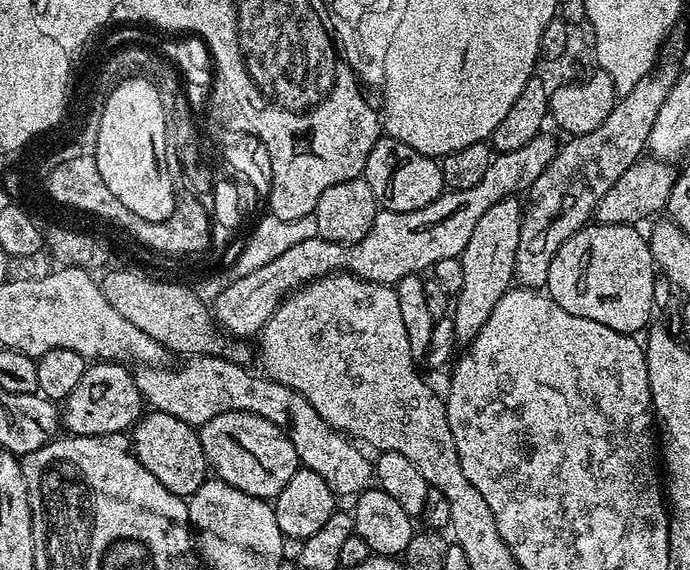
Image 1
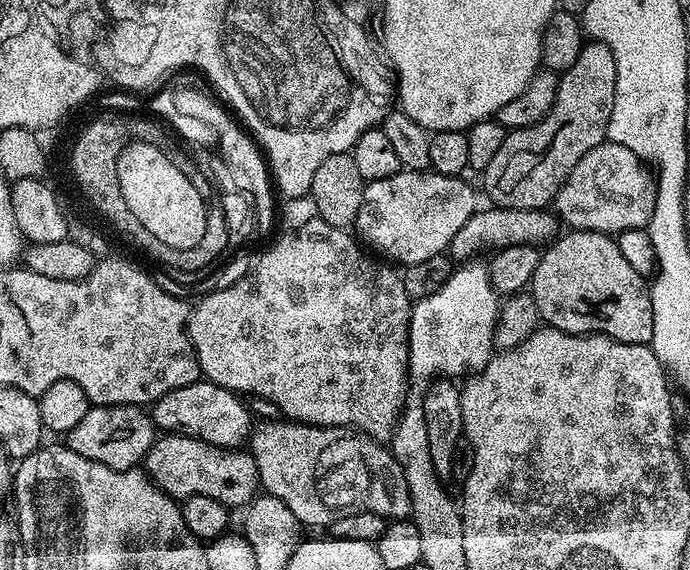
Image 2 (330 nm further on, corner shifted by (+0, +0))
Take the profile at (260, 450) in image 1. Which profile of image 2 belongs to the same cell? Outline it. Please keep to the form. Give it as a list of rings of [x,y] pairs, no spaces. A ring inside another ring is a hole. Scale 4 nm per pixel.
[[[161,435],[152,441],[142,468],[167,496],[180,502],[188,496],[205,496],[235,510],[251,504],[260,488],[258,466],[251,451],[219,448],[199,436]]]

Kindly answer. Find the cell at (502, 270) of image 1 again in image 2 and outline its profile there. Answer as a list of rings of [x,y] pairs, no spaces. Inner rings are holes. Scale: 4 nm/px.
[[[599,42],[585,43],[581,48],[574,66],[570,66],[559,77],[558,94],[554,98],[554,106],[550,106],[550,114],[546,114],[534,126],[514,128],[502,142],[498,154],[490,161],[490,166],[482,173],[484,188],[493,205],[498,208],[541,208],[547,209],[555,201],[558,190],[566,182],[566,178],[578,166],[578,162],[594,146],[605,143],[606,129],[610,122],[610,114],[614,108],[614,82],[616,71],[614,60],[608,49]]]

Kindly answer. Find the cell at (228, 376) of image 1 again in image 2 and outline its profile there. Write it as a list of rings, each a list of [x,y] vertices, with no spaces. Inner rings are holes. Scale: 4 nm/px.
[[[275,419],[251,429],[250,451],[258,466],[260,488],[282,498],[301,525],[330,526],[338,518],[363,512],[385,518],[404,518],[411,513],[406,476],[383,443],[350,428],[319,428]]]

